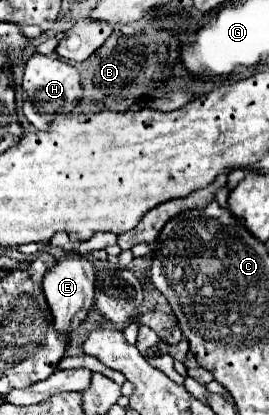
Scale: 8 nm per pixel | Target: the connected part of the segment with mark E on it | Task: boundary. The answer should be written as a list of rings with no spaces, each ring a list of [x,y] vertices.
[[[75,251],[63,253],[63,257],[49,269],[43,277],[45,301],[53,315],[53,325],[57,327],[57,335],[67,335],[77,329],[93,307],[93,287],[95,287],[95,269],[93,263],[85,255],[75,255]]]

